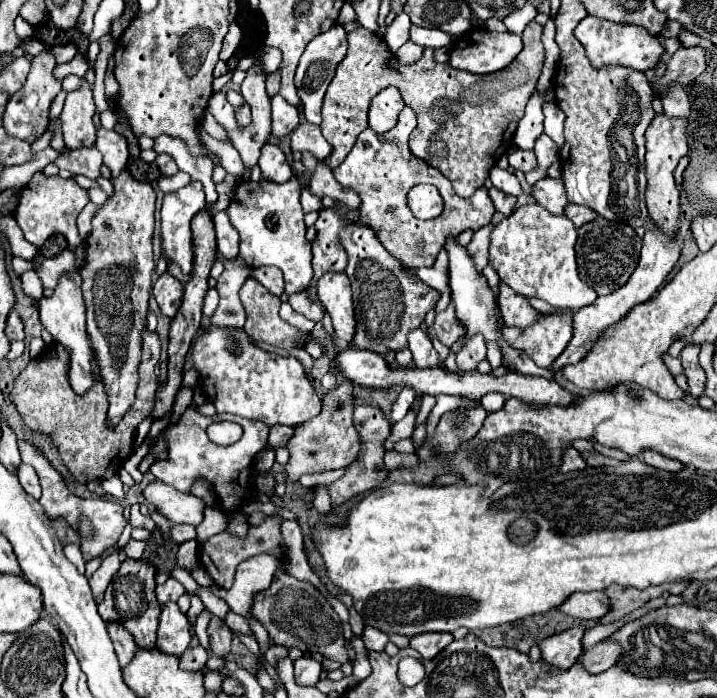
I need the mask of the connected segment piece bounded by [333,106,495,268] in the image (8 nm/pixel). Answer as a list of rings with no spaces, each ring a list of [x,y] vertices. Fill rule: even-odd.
[[[405,106],[399,114],[399,120],[395,128],[391,128],[385,134],[375,134],[371,130],[365,130],[357,136],[357,142],[353,150],[347,154],[347,160],[343,160],[337,170],[333,170],[337,182],[345,188],[353,188],[361,196],[361,208],[357,210],[361,214],[361,220],[357,220],[363,226],[369,226],[375,230],[379,242],[387,248],[391,256],[401,260],[409,268],[419,266],[433,266],[439,250],[443,248],[445,240],[449,236],[459,236],[465,230],[479,230],[491,222],[491,216],[495,214],[495,206],[487,194],[487,188],[481,186],[471,198],[459,198],[451,182],[435,168],[425,164],[423,160],[415,158],[409,152],[407,140],[409,134],[415,130],[417,120],[415,112]],[[417,184],[433,184],[439,188],[441,198],[445,202],[443,216],[433,220],[417,220],[409,212],[407,204],[407,192]]]

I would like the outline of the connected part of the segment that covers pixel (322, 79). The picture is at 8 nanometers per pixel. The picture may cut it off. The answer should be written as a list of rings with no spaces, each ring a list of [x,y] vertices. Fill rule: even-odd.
[[[335,24],[329,32],[325,34],[317,34],[309,46],[305,48],[299,66],[297,66],[297,74],[295,74],[295,86],[299,92],[299,98],[303,100],[303,114],[307,118],[307,122],[311,124],[321,124],[321,102],[323,102],[323,94],[327,90],[327,84],[333,80],[335,76],[335,68],[337,64],[345,58],[345,30]]]

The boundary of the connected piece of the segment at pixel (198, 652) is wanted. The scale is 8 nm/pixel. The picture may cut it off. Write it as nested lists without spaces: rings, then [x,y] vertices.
[[[195,646],[195,648],[187,648],[179,660],[183,670],[203,670],[207,658],[209,658],[207,650],[203,646]]]

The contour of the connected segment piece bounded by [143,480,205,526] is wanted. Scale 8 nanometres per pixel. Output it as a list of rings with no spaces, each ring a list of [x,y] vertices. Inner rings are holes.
[[[159,480],[151,482],[145,490],[145,500],[149,500],[171,524],[191,524],[199,526],[203,522],[205,502],[193,494],[177,492]]]

